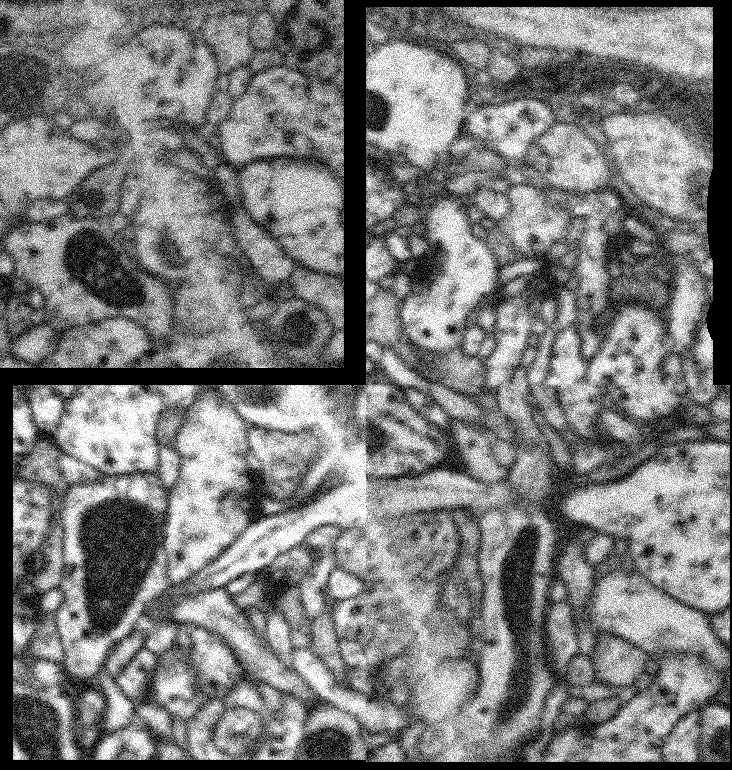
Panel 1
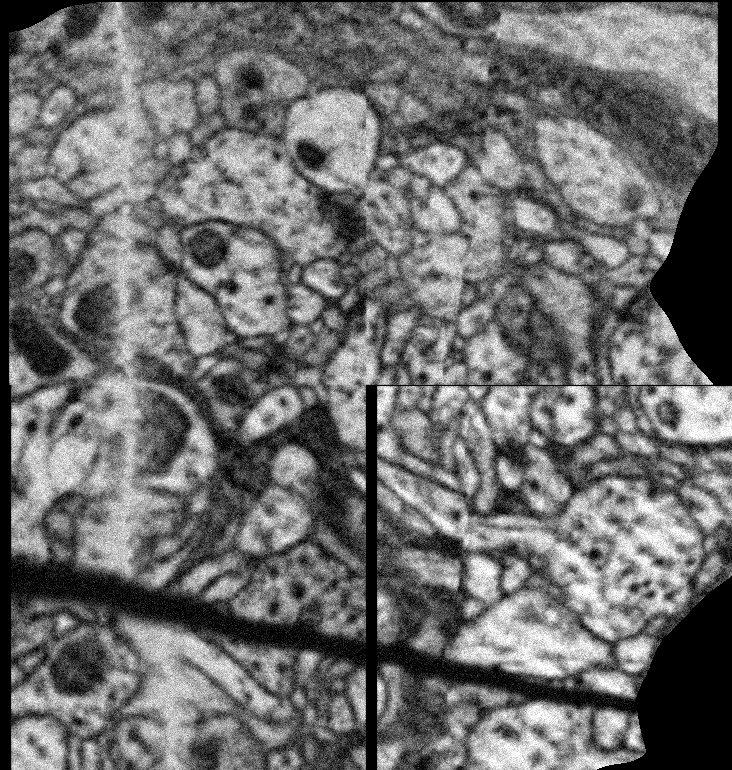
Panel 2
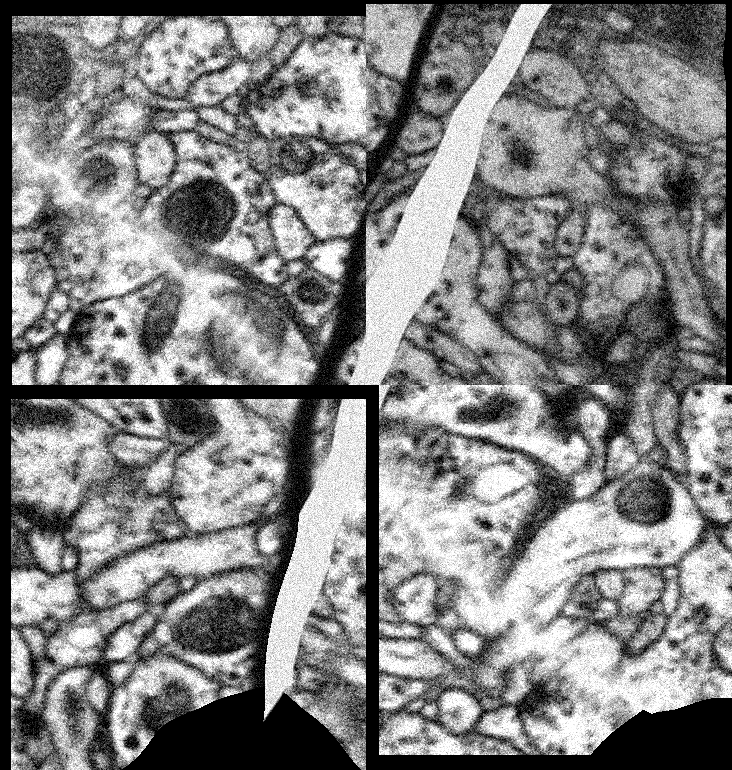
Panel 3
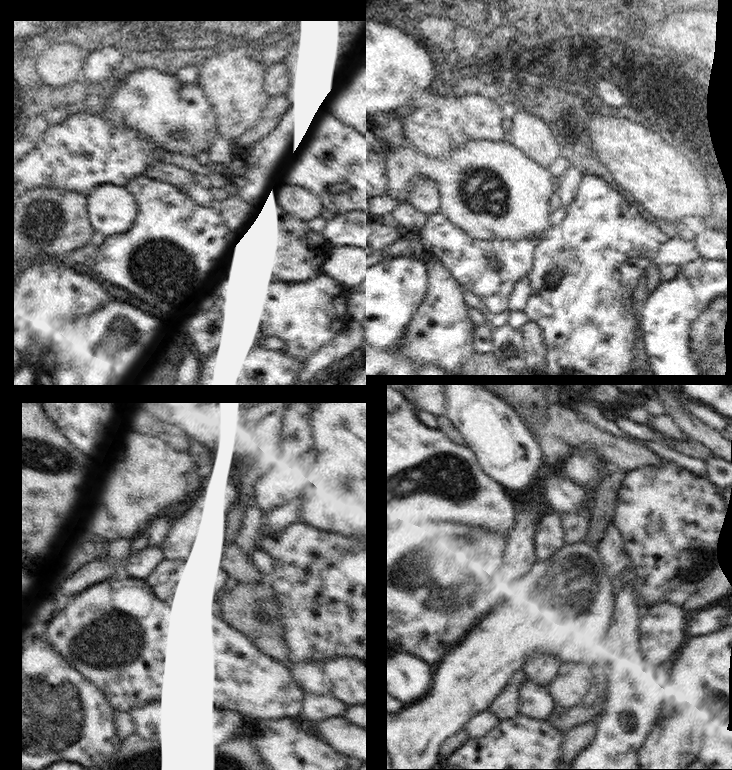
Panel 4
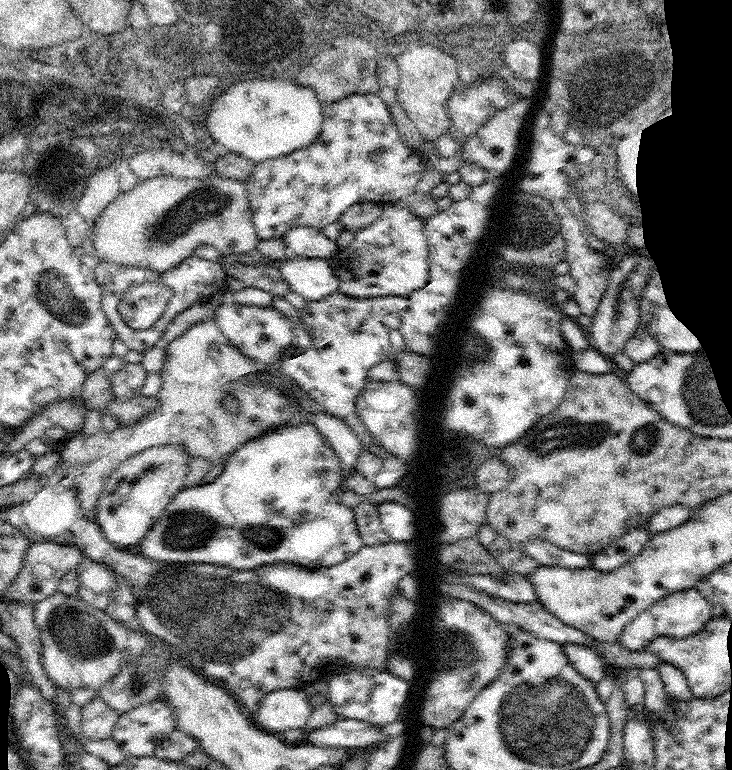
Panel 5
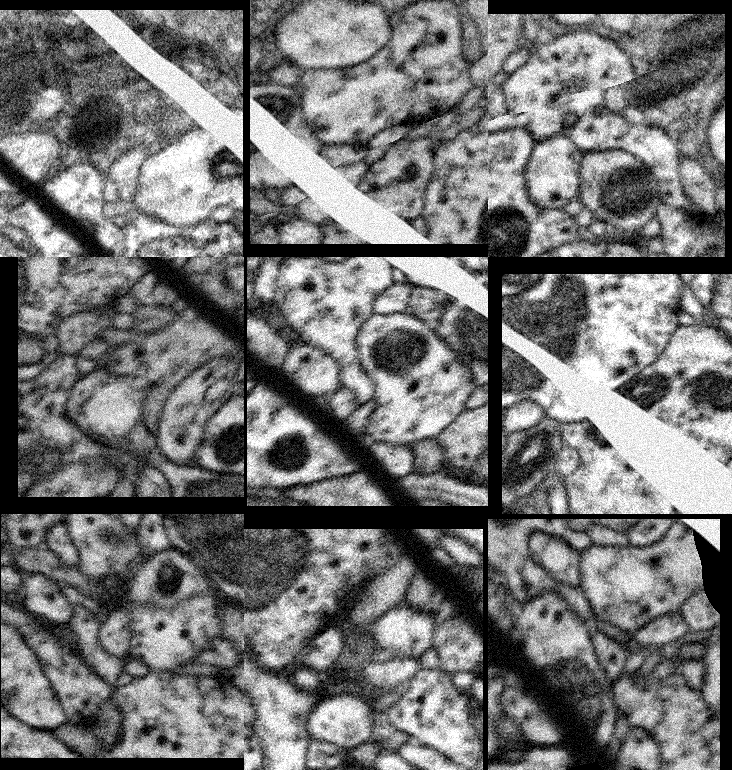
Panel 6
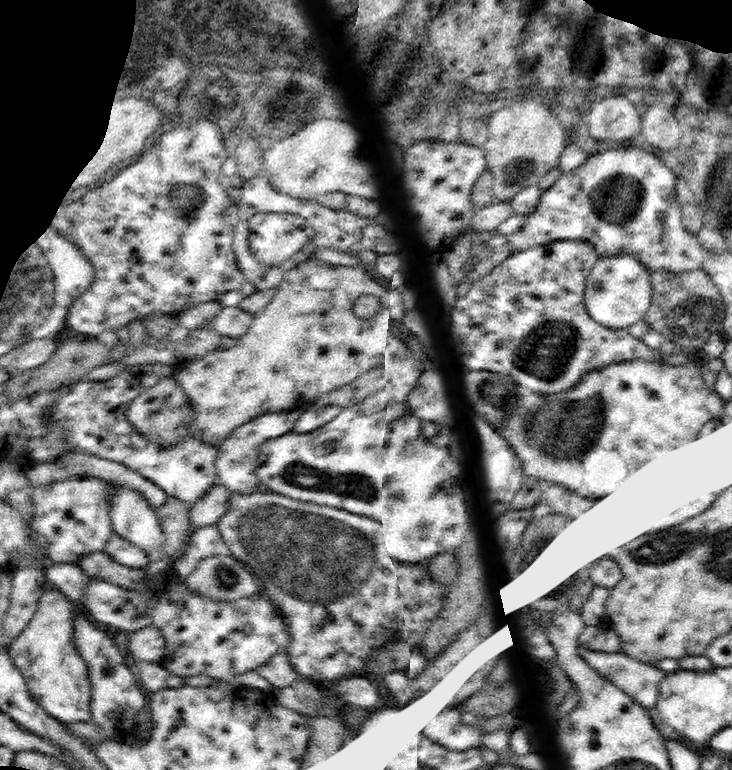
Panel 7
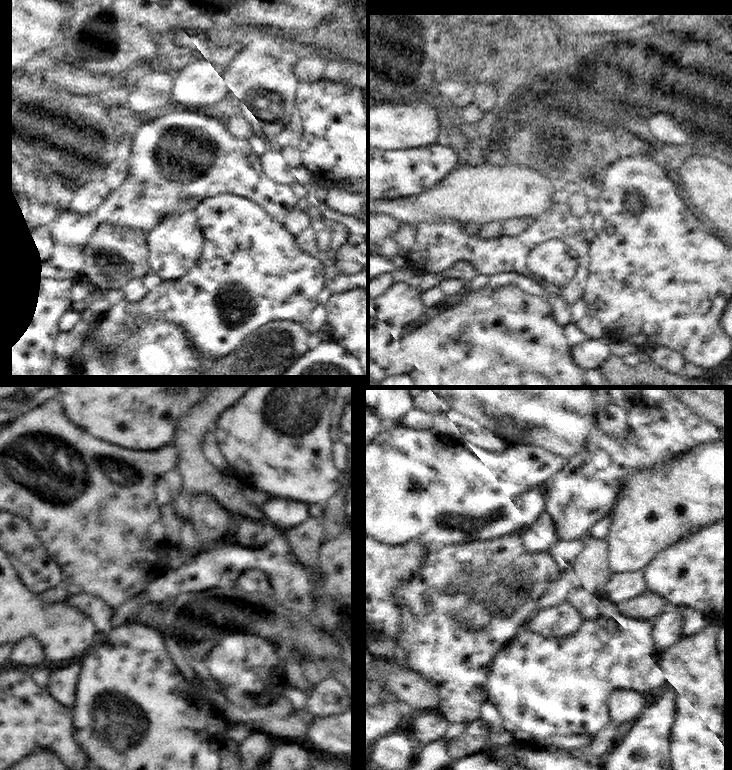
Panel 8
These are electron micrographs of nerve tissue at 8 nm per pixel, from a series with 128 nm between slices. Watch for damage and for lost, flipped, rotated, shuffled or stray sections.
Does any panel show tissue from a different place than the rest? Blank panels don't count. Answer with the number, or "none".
none

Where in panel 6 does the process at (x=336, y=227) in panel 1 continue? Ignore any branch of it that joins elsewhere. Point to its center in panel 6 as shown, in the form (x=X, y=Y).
(x=394, y=188)

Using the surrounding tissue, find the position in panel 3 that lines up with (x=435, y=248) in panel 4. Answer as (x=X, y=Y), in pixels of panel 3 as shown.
(x=474, y=207)

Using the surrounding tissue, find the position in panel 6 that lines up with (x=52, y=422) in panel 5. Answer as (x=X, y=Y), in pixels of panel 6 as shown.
(x=91, y=340)

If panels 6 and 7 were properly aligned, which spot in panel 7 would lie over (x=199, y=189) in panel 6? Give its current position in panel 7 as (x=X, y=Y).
(x=324, y=178)

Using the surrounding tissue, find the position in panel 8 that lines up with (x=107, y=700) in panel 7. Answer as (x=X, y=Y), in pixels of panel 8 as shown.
(x=657, y=758)

